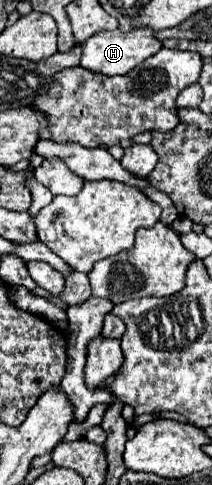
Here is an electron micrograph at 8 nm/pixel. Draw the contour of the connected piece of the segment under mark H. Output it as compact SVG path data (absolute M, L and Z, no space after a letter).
M136 28L126 34L120 30L104 30L104 32L96 32L92 38L88 38L82 44L82 48L84 48L84 52L80 58L80 66L114 76L114 74L126 74L132 68L136 68L138 64L142 64L146 58L150 58L152 54L156 54L162 48L162 42L158 42L154 32L148 28Z

